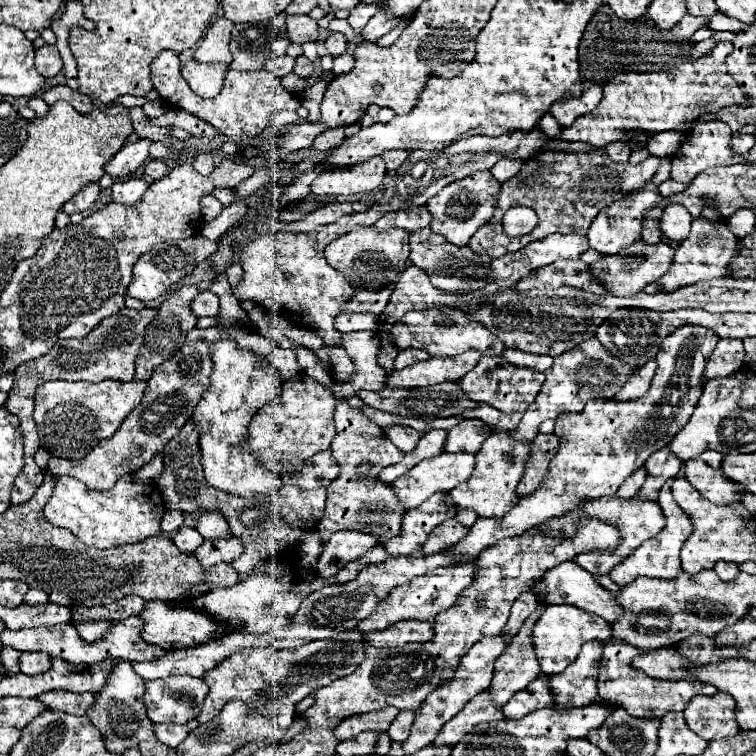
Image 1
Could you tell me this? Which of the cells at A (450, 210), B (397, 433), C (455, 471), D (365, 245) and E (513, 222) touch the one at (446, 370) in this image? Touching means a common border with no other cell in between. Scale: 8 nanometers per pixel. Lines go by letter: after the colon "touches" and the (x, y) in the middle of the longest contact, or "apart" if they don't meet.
A: apart
B: apart
C: apart
D: apart
E: apart

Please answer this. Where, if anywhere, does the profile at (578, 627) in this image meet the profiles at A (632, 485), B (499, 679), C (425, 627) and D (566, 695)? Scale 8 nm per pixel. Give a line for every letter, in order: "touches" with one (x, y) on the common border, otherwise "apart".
A: apart
B: touches (533, 645)
C: apart
D: touches (591, 640)

